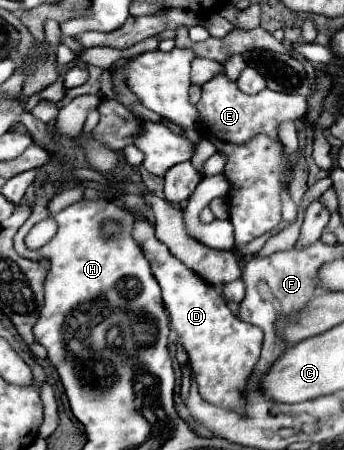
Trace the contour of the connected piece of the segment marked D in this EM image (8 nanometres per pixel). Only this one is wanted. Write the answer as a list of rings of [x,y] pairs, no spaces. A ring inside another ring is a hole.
[[[137,217],[133,237],[143,247],[143,253],[151,263],[151,271],[161,285],[163,303],[171,317],[171,327],[181,335],[201,397],[213,405],[241,411],[245,403],[243,389],[249,373],[253,371],[253,365],[259,359],[263,331],[255,325],[239,321],[225,305],[225,299],[219,295],[221,291],[217,287],[205,283],[197,273],[189,271],[169,253],[163,243],[155,239],[155,227],[151,223]]]

